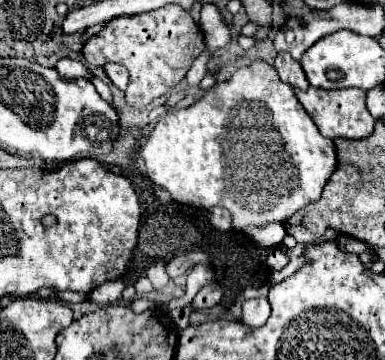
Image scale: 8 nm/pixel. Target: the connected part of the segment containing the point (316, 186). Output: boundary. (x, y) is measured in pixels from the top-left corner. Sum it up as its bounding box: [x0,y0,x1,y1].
[140,60,338,230]

